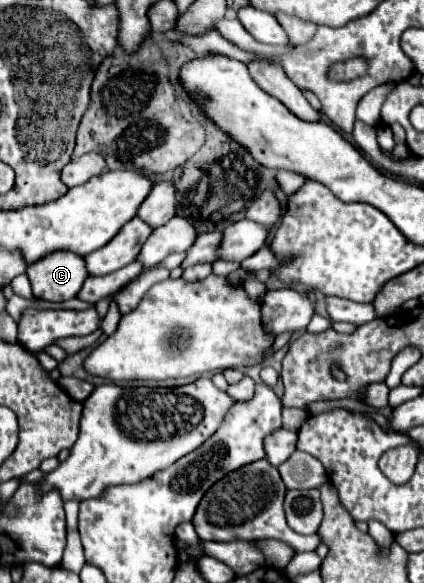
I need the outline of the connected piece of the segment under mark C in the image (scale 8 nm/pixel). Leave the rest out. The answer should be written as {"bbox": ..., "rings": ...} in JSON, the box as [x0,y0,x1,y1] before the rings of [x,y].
{"bbox":[27,251,89,301],"rings":[[[55,251],[55,255],[47,255],[47,259],[39,259],[27,267],[27,275],[33,287],[33,295],[47,301],[67,301],[77,297],[83,287],[83,281],[89,277],[85,259],[71,251]]]}

